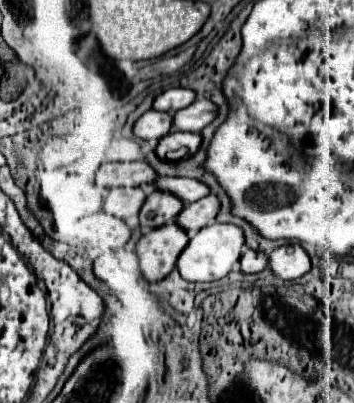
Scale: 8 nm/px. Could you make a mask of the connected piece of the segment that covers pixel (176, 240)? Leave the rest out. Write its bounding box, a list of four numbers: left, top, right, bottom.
[136,222,188,282]

